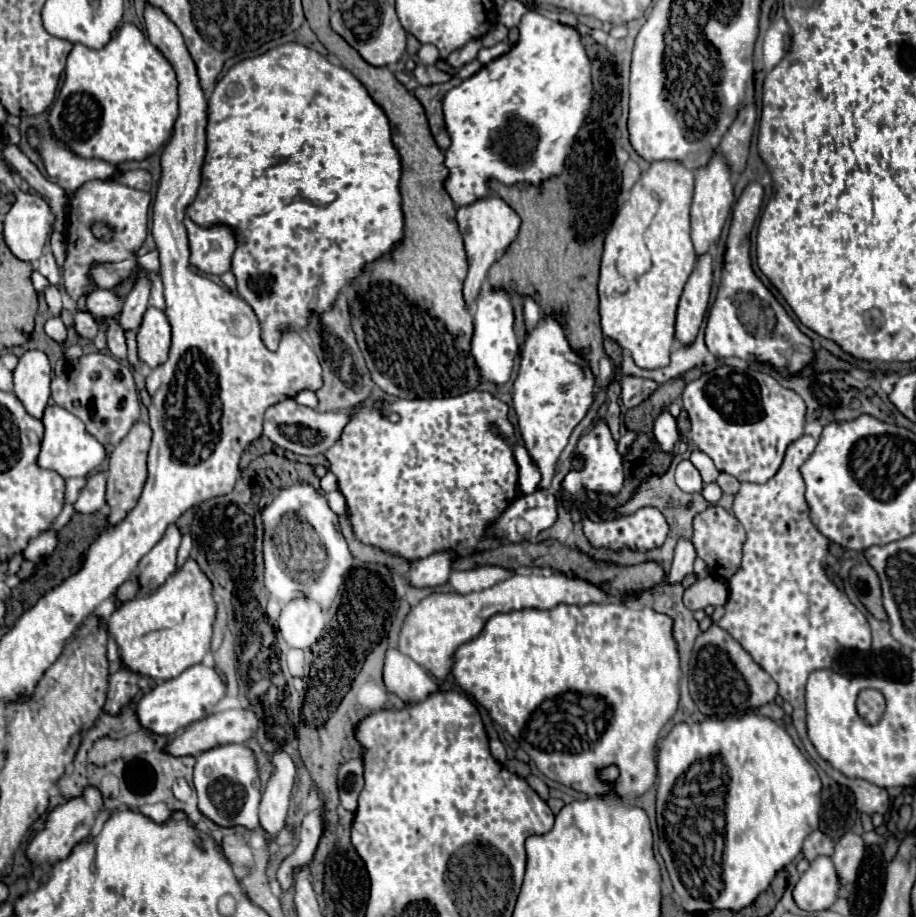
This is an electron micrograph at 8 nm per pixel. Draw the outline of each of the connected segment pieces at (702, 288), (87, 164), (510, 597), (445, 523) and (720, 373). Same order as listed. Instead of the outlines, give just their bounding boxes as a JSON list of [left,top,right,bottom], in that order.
[[674,254,712,346],[28,128,116,192],[398,572,610,678],[326,392,518,560],[682,364,806,484]]

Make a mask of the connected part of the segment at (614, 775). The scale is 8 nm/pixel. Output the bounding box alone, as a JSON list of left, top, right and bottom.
[598,764,618,784]

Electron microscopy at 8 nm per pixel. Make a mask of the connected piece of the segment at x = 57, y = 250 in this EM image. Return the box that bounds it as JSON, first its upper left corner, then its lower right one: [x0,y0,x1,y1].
[50,230,66,270]

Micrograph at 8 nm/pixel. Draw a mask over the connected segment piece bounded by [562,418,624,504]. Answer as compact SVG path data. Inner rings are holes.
M600 418L592 426L592 430L578 440L576 452L586 458L586 466L580 472L576 472L576 470L568 472L566 478L564 478L564 484L562 486L564 486L564 498L566 498L568 504L574 502L574 500L584 502L586 500L586 490L614 494L614 492L618 492L622 488L622 482L624 482L624 472L622 472L622 462L620 462L622 456L616 450L616 442L612 442L612 434L610 434L610 428L604 422L604 418Z

